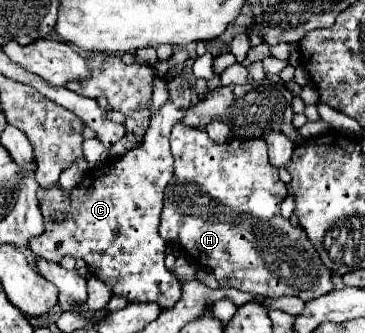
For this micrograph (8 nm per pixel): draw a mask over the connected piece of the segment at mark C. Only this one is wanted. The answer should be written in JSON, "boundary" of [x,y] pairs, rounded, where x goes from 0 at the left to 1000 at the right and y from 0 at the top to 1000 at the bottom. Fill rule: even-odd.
{"boundary":[[[479,222],[458,234],[458,270],[463,300],[436,324],[425,348],[414,348],[392,432],[381,432],[381,444],[364,444],[348,462],[288,486],[282,498],[249,505],[271,517],[238,517],[233,535],[195,577],[178,577],[162,553],[140,553],[140,565],[107,565],[107,625],[118,637],[129,697],[118,697],[118,709],[101,709],[79,733],[79,751],[90,751],[96,769],[112,769],[134,787],[162,787],[173,769],[222,775],[244,799],[249,823],[282,841],[310,871],[310,883],[332,883],[353,907],[425,907],[441,925],[474,925],[474,913],[496,889],[490,847],[452,805],[452,721],[436,709],[436,667],[447,625],[447,571],[474,535],[463,402],[468,384],[507,348],[512,324],[523,318],[523,252],[501,222]],[[156,637],[178,643],[184,655],[151,661]]]}

